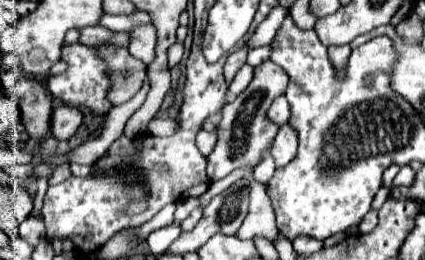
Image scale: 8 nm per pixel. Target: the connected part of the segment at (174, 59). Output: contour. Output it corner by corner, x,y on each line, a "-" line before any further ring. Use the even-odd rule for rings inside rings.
176,42
173,46
168,49
167,57
168,57
168,66
169,68
173,68
179,64
182,59
184,52
183,43

